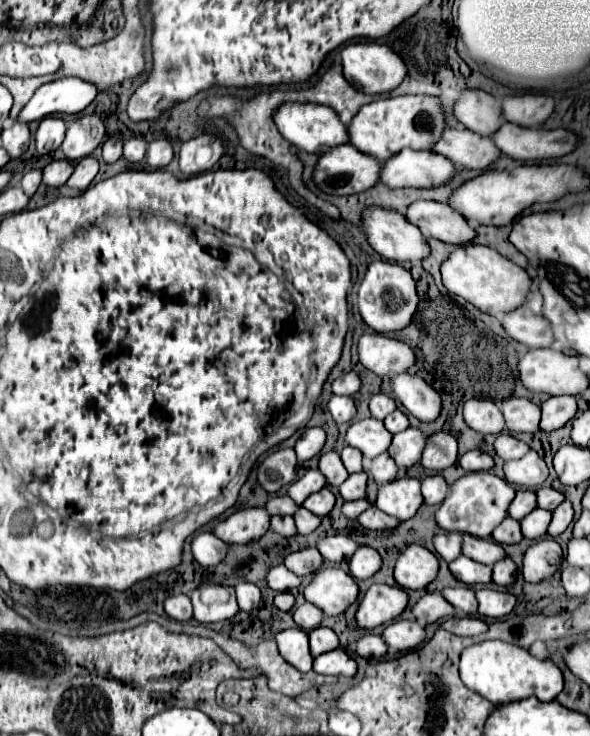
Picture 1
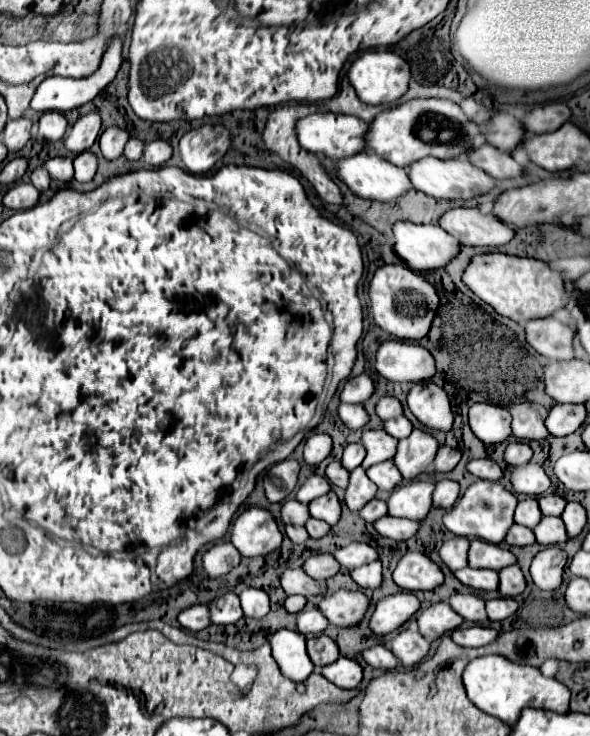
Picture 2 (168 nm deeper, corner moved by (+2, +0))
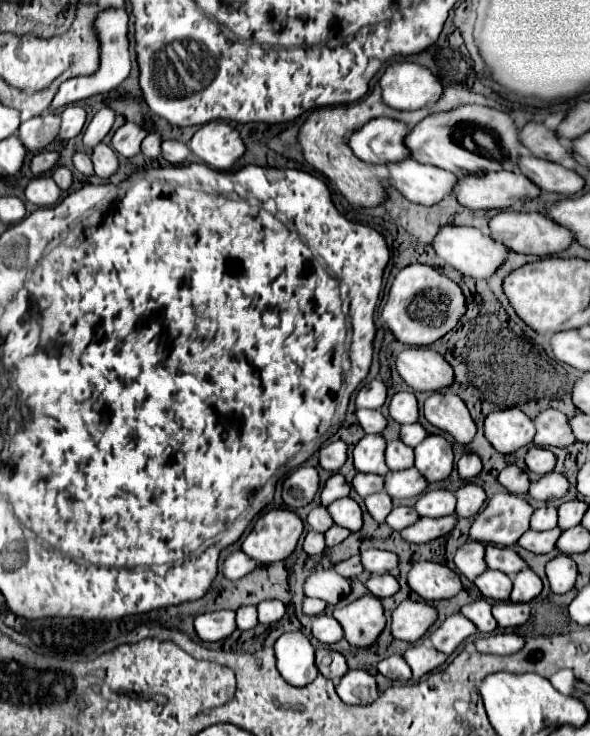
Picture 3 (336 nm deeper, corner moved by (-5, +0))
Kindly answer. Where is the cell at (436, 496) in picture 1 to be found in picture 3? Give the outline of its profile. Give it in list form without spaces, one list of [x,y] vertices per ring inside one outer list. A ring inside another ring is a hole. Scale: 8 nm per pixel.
[[[465,483],[455,491],[457,497],[457,515],[473,517],[485,503],[485,491],[475,483]]]

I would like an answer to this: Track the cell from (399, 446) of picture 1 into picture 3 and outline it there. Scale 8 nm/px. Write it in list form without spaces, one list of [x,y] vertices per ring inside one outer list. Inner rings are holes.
[[[427,435],[415,447],[415,469],[429,481],[445,479],[453,469],[453,451],[445,437]]]

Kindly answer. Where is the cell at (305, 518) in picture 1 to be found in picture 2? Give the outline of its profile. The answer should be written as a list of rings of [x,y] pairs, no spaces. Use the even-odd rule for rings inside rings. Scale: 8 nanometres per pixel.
[[[310,519],[308,523],[306,523],[306,529],[308,529],[308,533],[310,533],[310,537],[312,539],[322,539],[324,535],[328,535],[330,533],[330,525],[326,523],[326,521],[320,521],[320,519]]]

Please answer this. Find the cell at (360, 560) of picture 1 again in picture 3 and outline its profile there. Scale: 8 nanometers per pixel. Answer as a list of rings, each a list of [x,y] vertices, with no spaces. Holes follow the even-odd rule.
[[[377,573],[377,575],[371,575],[371,577],[367,579],[365,585],[367,585],[367,589],[369,589],[375,597],[379,597],[379,599],[391,597],[391,595],[395,595],[395,593],[399,591],[399,585],[397,585],[395,577],[389,575],[389,573]]]

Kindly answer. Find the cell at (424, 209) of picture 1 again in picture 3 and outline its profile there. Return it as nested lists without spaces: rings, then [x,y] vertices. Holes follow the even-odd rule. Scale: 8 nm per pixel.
[[[507,209],[499,211],[489,219],[489,235],[493,237],[493,241],[505,245],[509,251],[537,255],[537,257],[563,251],[573,241],[573,233],[569,233],[569,229],[557,225],[555,221],[551,221],[541,213],[519,213],[519,211],[507,211]]]

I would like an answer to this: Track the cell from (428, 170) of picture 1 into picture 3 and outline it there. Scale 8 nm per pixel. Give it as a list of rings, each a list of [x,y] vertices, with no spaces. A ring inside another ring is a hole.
[[[491,171],[457,179],[451,193],[467,209],[509,209],[517,201],[537,197],[539,187],[521,173]]]

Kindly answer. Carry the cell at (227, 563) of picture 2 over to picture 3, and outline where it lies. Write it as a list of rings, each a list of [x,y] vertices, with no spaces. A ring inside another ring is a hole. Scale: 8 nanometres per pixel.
[[[241,549],[239,551],[233,551],[225,561],[223,561],[223,575],[227,577],[227,579],[231,579],[231,581],[235,581],[235,579],[241,579],[241,577],[245,577],[247,573],[251,573],[253,569],[255,569],[255,561],[247,555],[247,553],[243,553]]]

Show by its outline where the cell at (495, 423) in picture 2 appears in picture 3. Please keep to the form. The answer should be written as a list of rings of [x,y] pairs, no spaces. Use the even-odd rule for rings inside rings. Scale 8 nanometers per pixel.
[[[503,409],[493,411],[485,417],[483,431],[487,441],[499,451],[499,453],[513,453],[523,445],[529,445],[535,435],[533,421],[519,409]]]

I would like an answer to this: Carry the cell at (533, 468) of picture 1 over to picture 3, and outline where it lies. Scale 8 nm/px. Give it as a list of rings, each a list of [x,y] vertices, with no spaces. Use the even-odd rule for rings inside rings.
[[[551,471],[531,481],[529,495],[539,501],[551,501],[551,499],[561,499],[567,493],[567,489],[569,489],[567,479],[561,473]]]

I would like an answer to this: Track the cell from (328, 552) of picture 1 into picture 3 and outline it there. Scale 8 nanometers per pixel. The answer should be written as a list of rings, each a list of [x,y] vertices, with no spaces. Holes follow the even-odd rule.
[[[367,549],[361,553],[361,563],[369,573],[385,573],[397,567],[397,555],[381,549]]]

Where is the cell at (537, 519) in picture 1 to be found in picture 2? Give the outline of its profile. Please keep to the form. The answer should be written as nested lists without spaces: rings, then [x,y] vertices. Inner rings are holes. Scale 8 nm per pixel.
[[[544,517],[536,527],[534,527],[534,535],[536,541],[542,547],[550,547],[550,545],[558,545],[558,543],[566,543],[570,537],[566,533],[564,521],[560,517]]]

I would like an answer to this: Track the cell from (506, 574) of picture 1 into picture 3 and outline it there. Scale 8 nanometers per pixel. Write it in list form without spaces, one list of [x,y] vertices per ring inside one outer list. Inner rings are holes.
[[[523,569],[513,577],[513,591],[511,591],[511,601],[515,603],[525,603],[535,599],[543,589],[541,579],[531,571]]]

